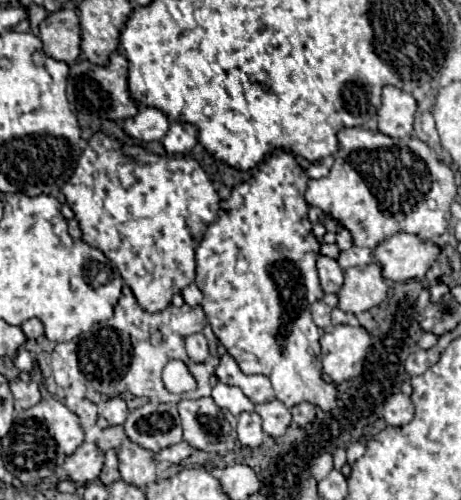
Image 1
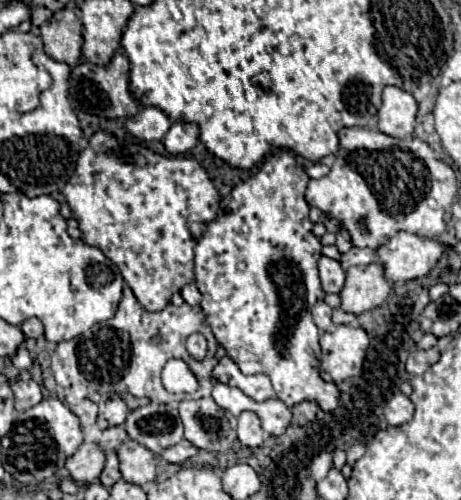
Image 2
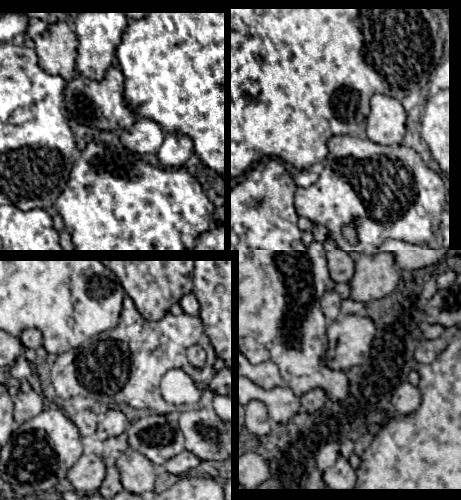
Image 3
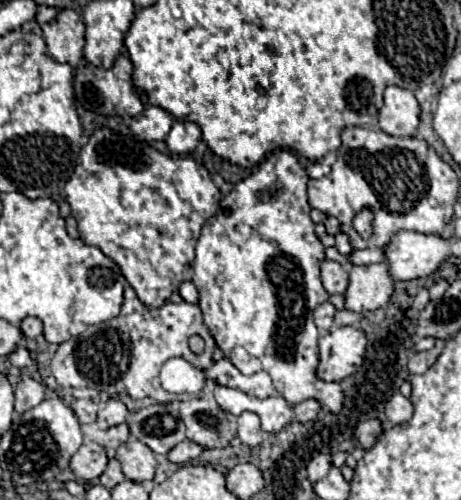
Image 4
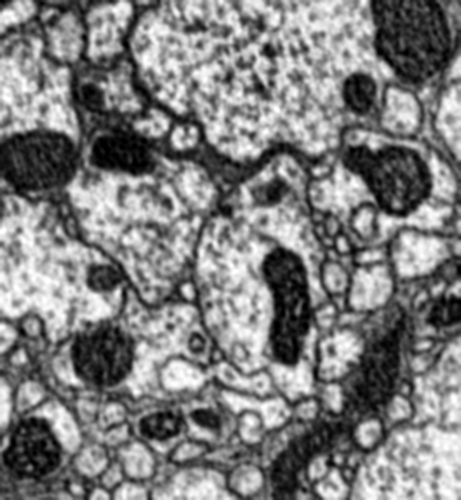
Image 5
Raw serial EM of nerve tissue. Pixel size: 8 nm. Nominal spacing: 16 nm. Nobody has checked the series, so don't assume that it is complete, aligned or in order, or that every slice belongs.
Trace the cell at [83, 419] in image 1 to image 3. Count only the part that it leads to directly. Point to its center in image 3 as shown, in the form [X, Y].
[86, 421]

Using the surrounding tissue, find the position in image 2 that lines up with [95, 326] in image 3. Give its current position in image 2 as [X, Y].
[95, 315]

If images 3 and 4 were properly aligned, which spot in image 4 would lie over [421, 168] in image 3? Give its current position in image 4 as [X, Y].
[433, 160]

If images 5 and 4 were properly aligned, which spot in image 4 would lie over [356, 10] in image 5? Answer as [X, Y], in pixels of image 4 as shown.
[356, 10]

